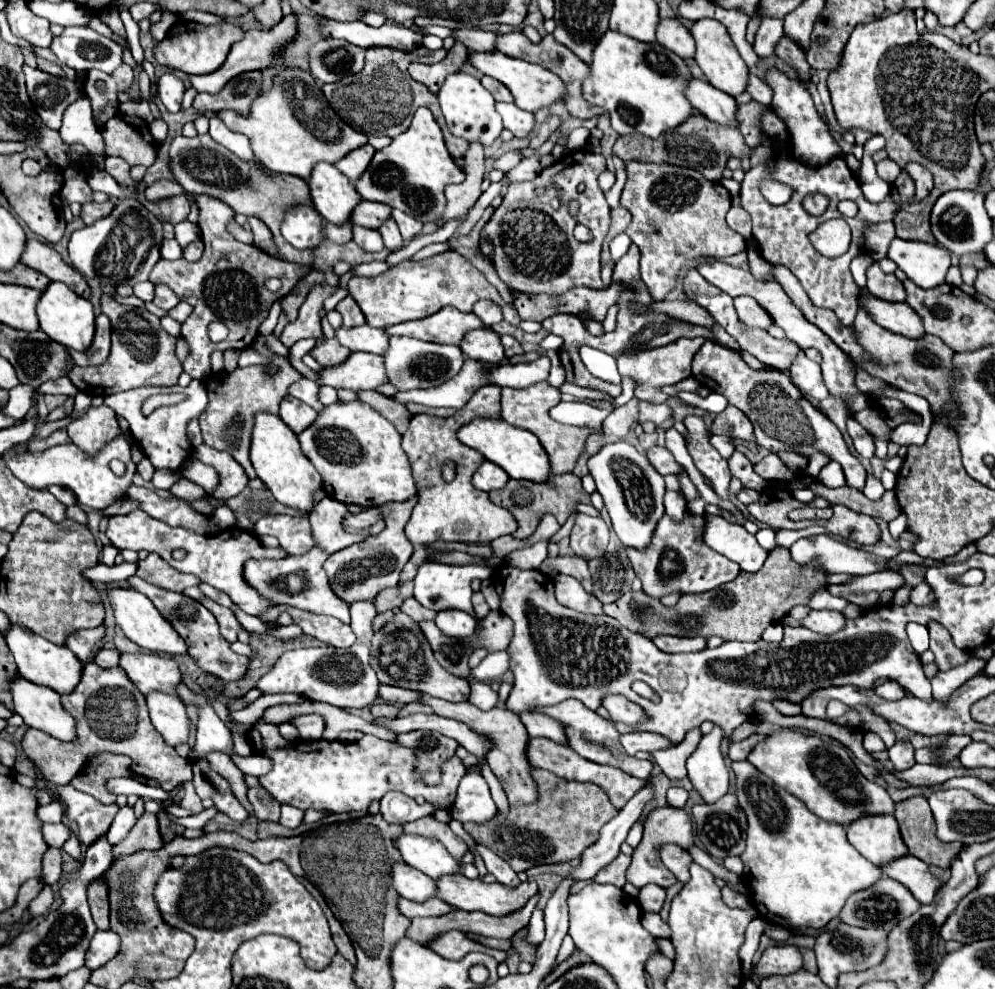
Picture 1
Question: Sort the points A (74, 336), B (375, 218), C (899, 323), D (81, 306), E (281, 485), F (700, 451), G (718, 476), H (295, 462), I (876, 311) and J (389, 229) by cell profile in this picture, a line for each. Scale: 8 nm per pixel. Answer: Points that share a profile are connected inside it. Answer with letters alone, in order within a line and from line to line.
A D
B
C I
E H
F G
J

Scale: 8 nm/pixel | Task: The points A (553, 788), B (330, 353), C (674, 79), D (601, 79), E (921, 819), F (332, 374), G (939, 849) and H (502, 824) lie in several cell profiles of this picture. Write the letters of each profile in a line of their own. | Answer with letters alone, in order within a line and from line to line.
A H
B
C D
E G
F

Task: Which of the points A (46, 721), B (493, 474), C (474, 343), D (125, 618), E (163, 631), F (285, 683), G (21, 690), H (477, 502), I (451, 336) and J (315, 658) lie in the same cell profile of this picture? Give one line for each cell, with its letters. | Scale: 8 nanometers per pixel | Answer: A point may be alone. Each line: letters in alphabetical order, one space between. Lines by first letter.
A G
B
C
D E
F J
H
I

